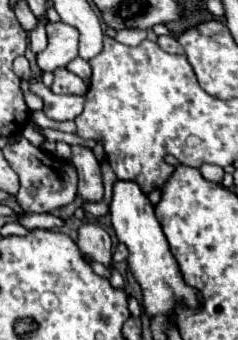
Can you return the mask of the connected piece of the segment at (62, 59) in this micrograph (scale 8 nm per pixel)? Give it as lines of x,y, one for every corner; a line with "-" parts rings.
65,22
47,24
47,48
37,54
35,62
41,72
53,72
61,66
67,66
73,58
77,58
77,28
69,28

